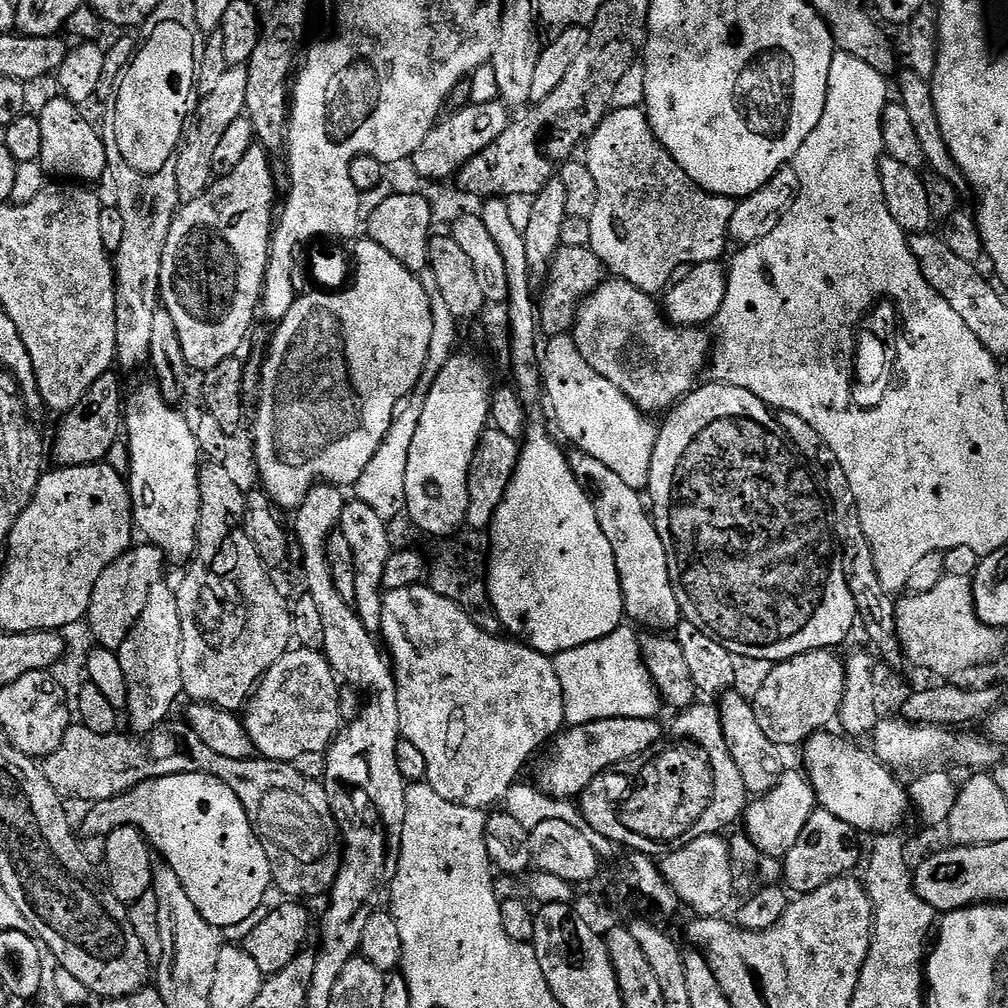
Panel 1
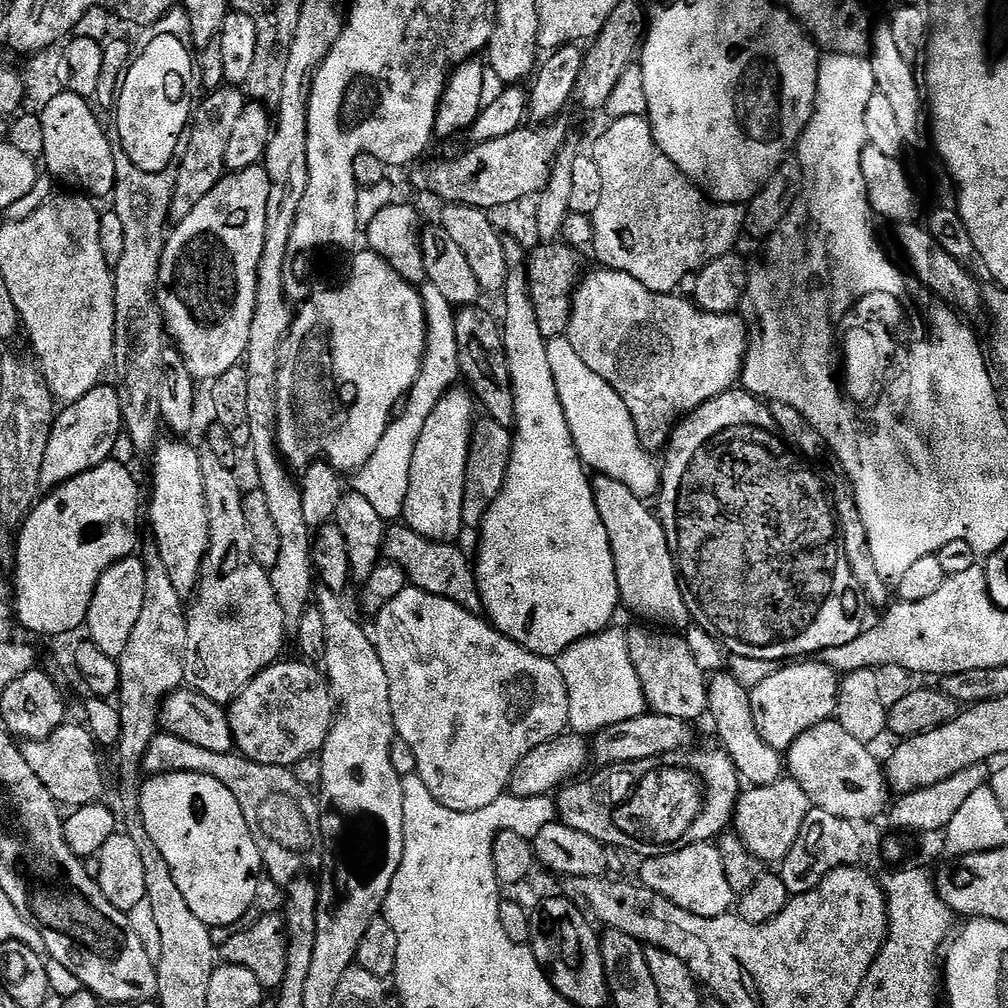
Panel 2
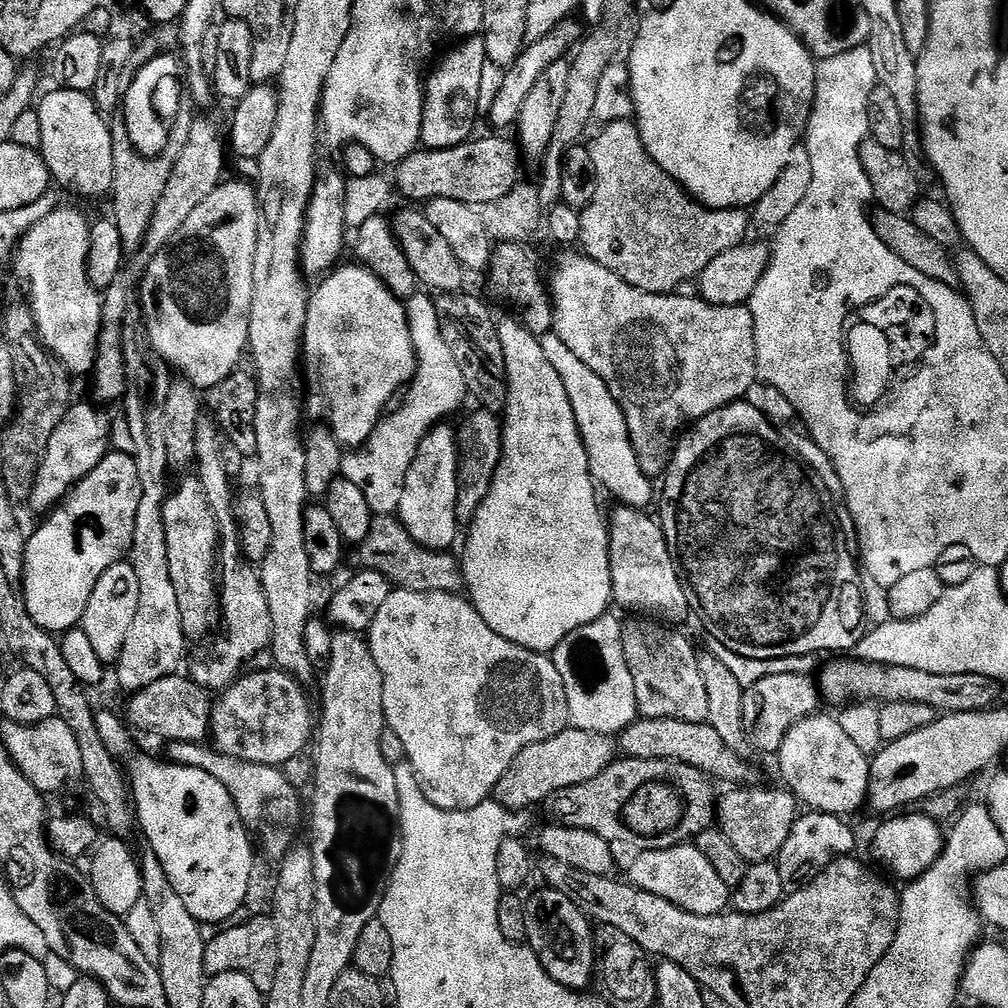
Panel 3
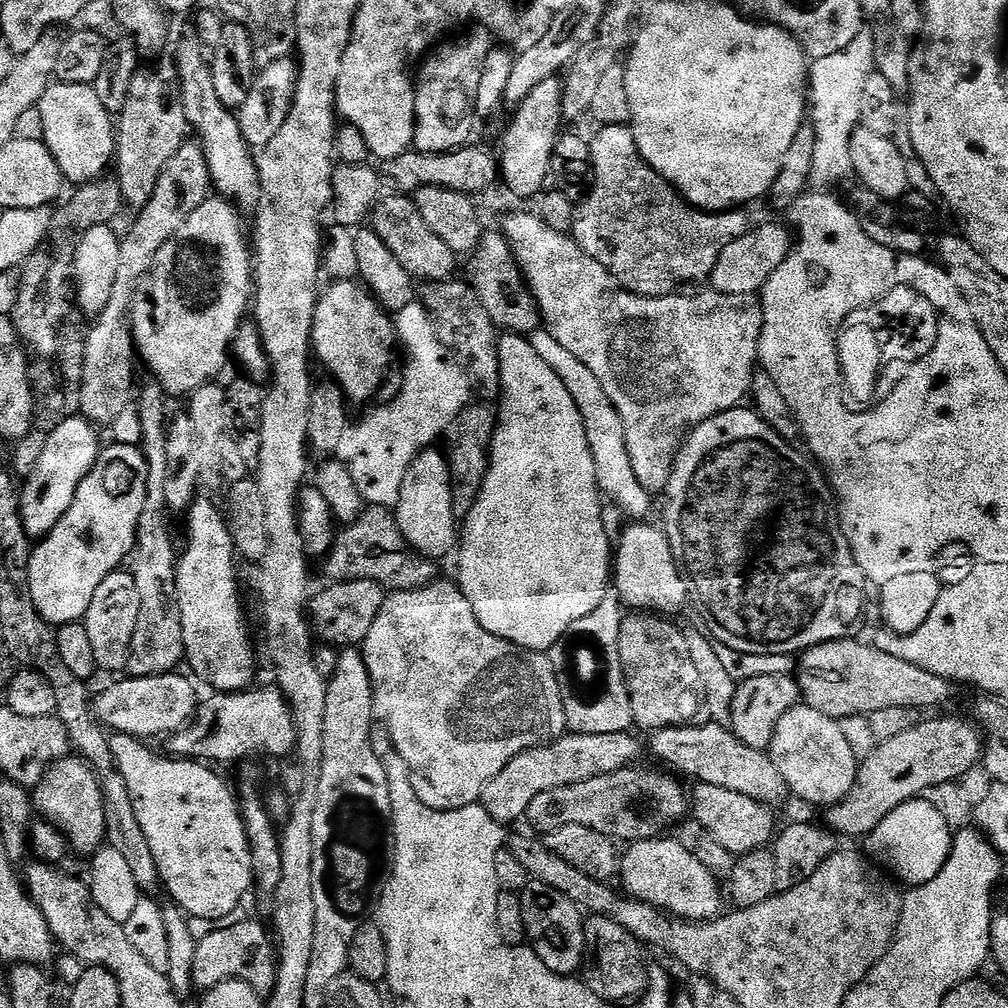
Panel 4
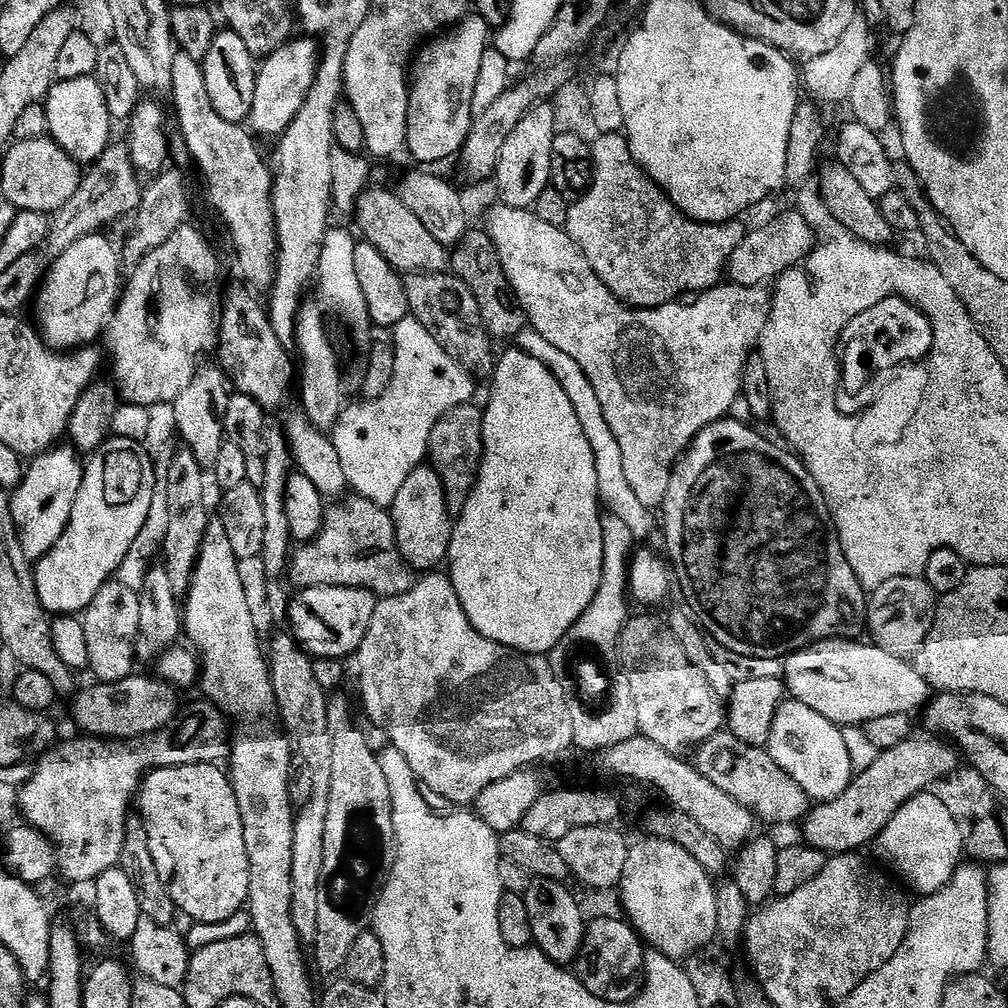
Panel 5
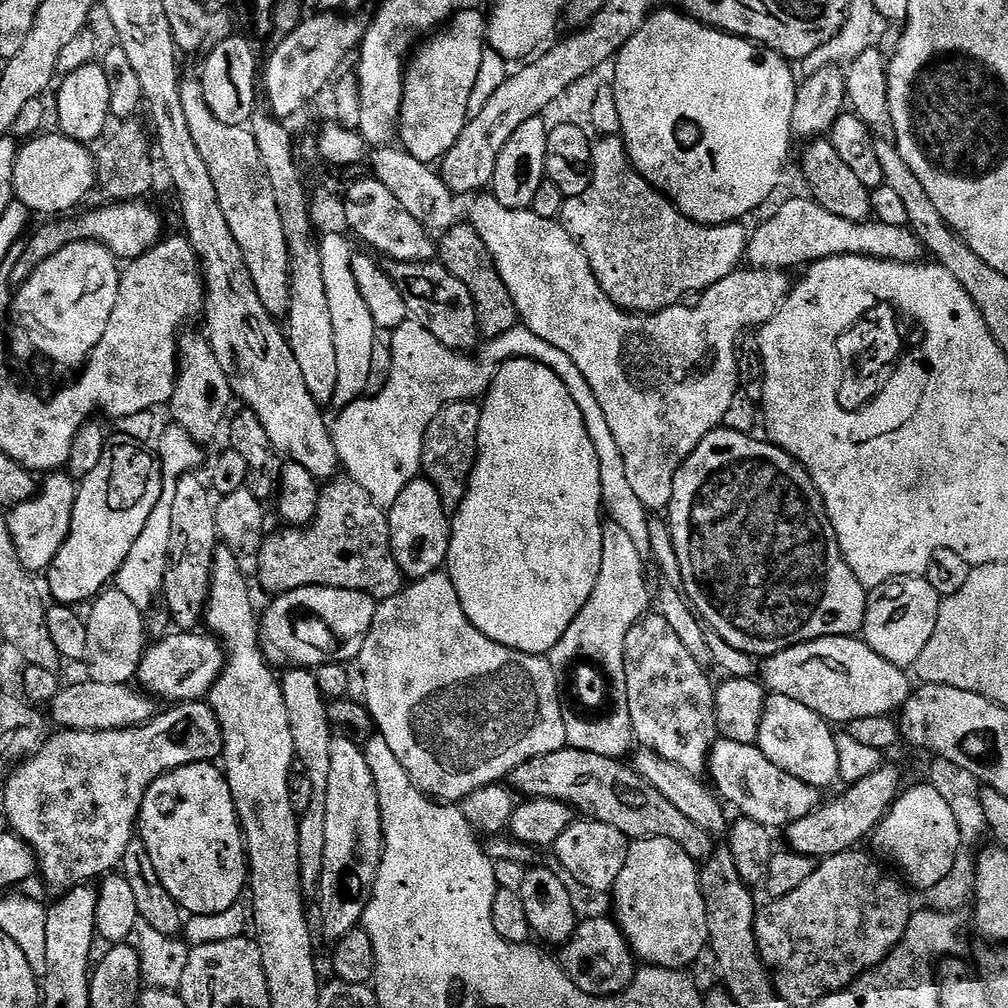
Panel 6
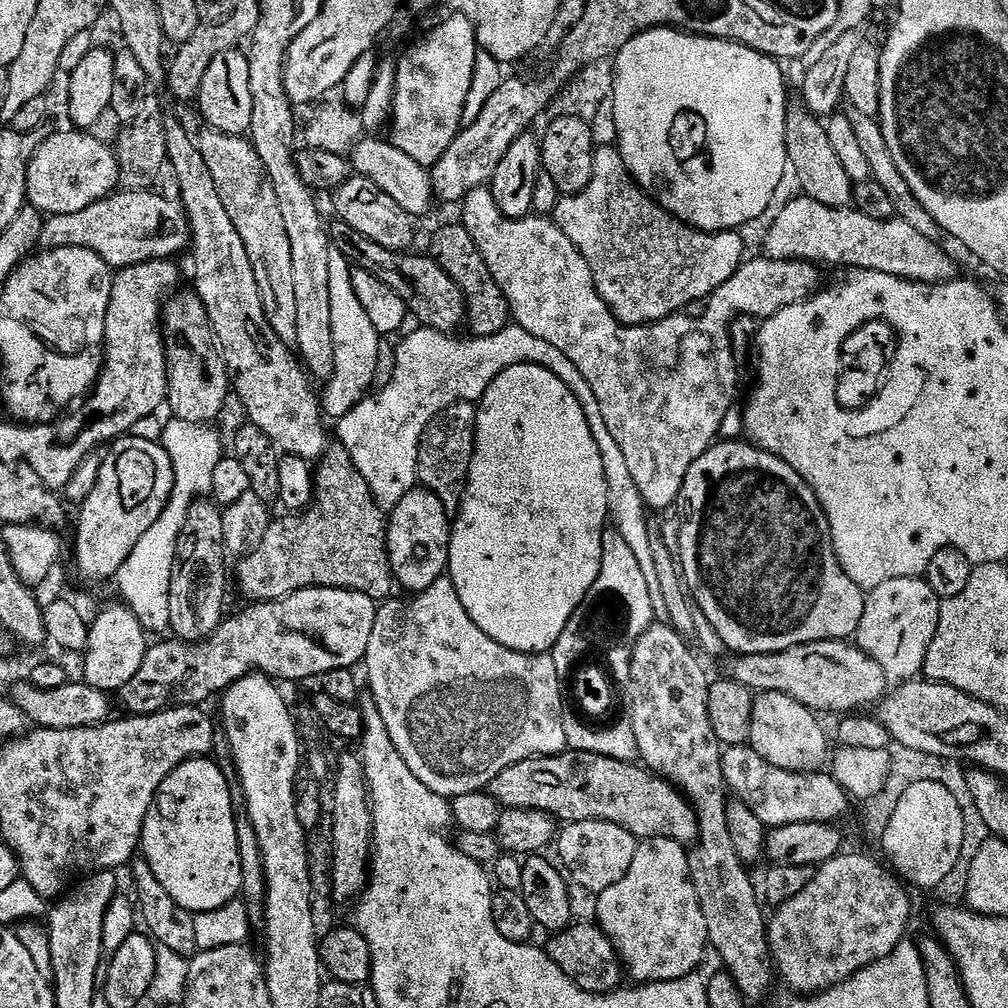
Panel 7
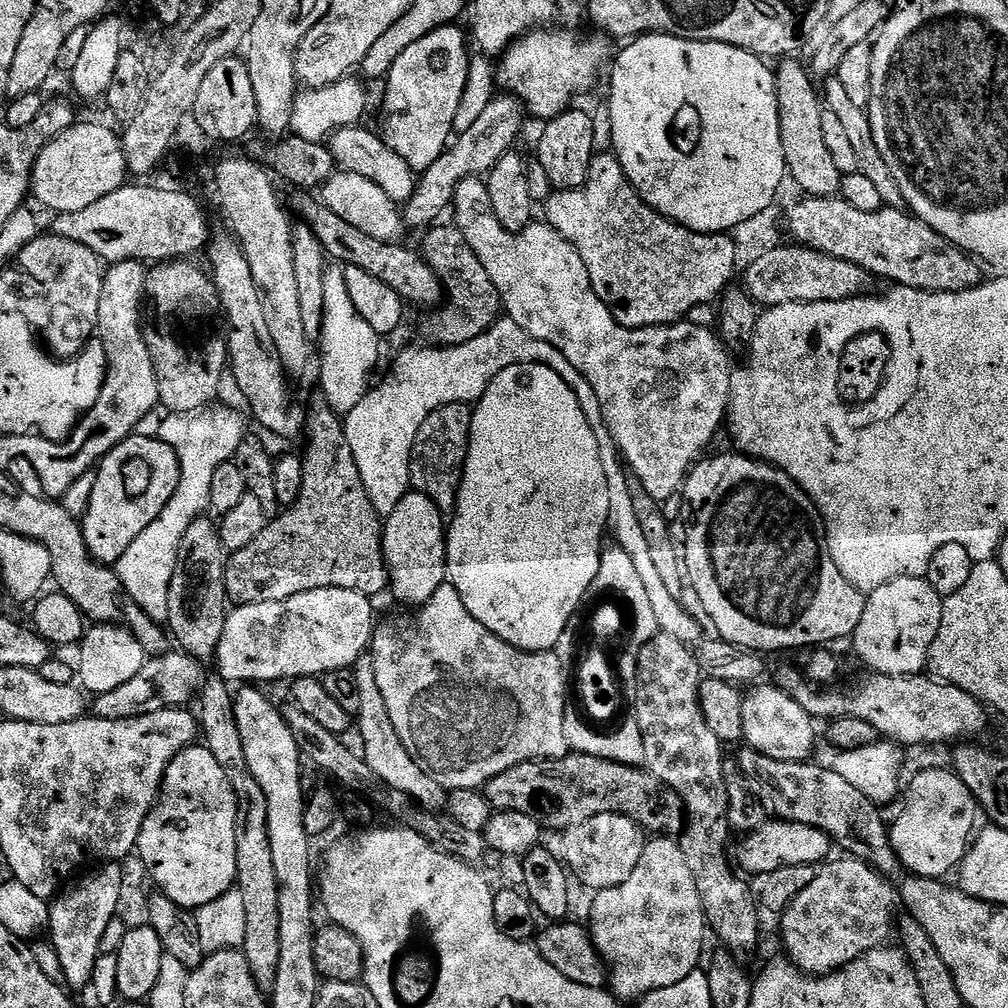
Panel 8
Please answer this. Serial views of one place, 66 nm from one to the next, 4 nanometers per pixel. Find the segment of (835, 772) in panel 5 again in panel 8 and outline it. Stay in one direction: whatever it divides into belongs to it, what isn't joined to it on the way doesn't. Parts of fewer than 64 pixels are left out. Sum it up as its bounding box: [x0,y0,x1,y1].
[742,682,817,764]

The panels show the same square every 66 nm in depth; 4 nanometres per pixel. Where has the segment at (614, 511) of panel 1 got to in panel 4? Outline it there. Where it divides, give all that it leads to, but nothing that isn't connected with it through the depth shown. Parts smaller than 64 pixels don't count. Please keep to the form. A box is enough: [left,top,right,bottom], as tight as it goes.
[614,522,689,614]

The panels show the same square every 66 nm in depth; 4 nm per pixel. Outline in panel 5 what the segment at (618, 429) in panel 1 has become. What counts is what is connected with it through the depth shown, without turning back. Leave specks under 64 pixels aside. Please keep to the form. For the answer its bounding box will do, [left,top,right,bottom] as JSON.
[514,326,653,542]

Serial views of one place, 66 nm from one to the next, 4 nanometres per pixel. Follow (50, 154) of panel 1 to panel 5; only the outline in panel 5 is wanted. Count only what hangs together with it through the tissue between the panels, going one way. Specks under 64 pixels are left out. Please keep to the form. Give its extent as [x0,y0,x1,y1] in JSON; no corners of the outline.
[44,75,114,163]

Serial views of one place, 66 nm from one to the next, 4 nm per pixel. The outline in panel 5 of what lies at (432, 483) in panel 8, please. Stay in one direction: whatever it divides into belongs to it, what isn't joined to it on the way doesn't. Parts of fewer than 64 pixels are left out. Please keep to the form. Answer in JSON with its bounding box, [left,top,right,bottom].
[427,403,484,518]

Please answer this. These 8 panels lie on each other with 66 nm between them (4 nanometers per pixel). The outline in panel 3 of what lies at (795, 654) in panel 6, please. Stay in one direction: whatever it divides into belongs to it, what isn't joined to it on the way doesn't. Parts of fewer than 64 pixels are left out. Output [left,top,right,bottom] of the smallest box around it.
[818,658,1001,713]

